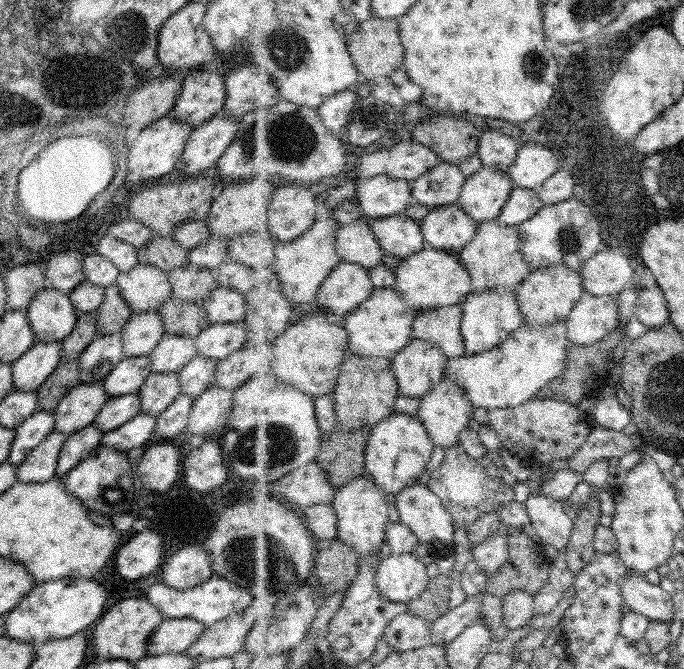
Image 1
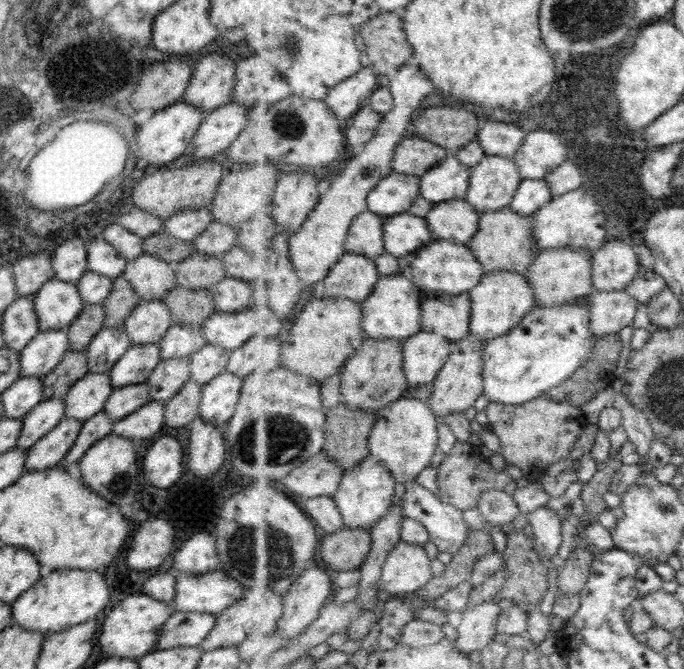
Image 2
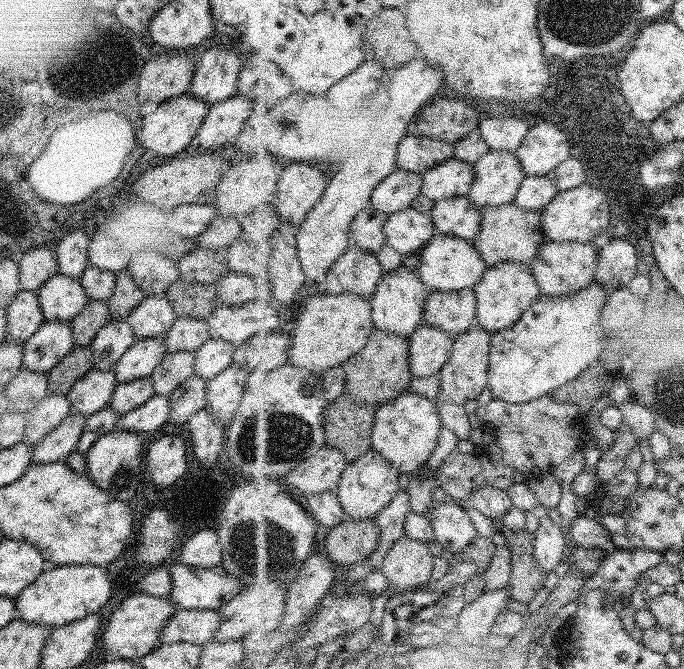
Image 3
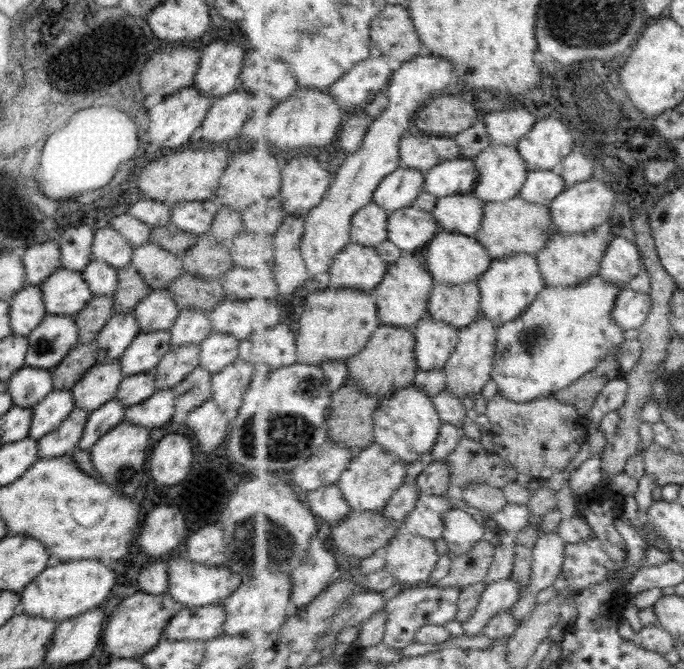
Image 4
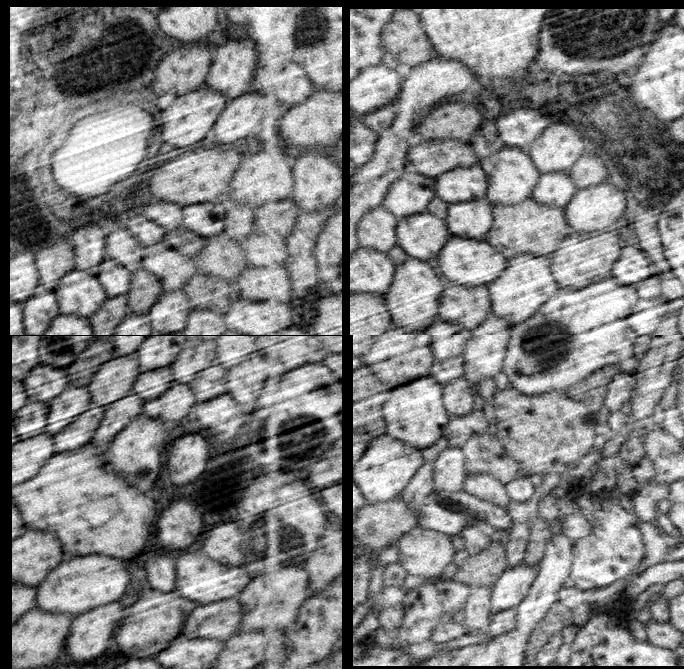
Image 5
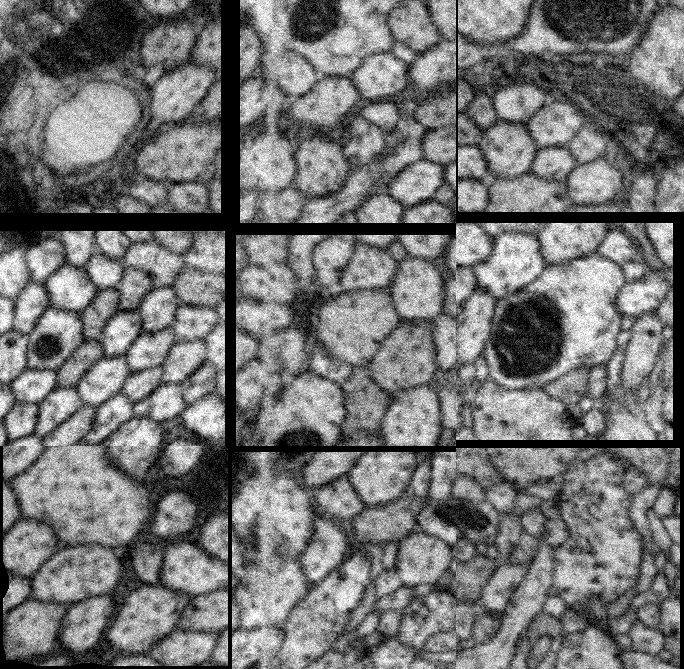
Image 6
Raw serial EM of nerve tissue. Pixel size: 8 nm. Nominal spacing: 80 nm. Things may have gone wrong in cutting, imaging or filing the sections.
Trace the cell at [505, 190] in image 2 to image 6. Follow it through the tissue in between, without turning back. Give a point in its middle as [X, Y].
[510, 149]

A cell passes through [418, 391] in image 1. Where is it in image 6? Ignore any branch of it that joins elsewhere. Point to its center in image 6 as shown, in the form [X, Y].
[455, 340]

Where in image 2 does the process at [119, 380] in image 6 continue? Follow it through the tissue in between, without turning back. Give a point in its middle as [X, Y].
[86, 398]

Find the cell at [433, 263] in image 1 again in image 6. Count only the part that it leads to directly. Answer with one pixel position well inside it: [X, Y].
[458, 241]

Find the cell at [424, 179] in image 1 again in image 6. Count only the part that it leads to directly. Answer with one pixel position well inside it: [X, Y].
[466, 163]

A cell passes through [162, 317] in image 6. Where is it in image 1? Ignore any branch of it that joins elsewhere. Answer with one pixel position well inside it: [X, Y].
[142, 333]

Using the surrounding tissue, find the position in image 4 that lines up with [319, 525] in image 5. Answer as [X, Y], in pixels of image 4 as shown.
[307, 524]

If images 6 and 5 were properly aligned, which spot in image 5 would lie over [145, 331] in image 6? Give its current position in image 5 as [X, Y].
[159, 330]

